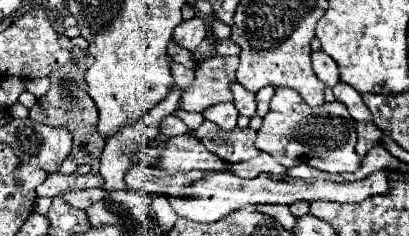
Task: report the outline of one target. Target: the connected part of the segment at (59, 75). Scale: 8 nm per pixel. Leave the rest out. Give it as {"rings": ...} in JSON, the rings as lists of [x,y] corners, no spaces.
{"rings":[[[74,46],[70,62],[50,74],[50,82],[52,82],[50,90],[48,90],[48,94],[44,94],[44,98],[40,98],[30,108],[30,120],[40,122],[40,124],[48,124],[48,126],[64,126],[64,128],[68,128],[68,132],[74,136],[74,148],[72,148],[70,156],[78,164],[90,164],[94,168],[94,172],[96,172],[106,140],[100,138],[100,134],[96,134],[98,108],[96,108],[94,100],[90,98],[88,84],[84,80],[84,74],[92,66],[92,62],[94,62],[94,56],[90,52]]]}

